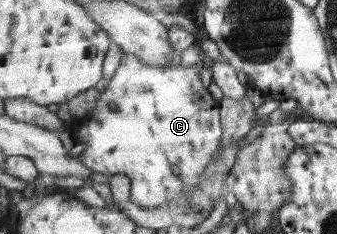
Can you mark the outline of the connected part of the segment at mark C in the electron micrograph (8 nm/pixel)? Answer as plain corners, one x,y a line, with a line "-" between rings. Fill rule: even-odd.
126,53
95,107
84,119
75,123
75,140
83,141
86,146
81,160
96,173
128,175
132,179
132,202
136,206
152,210
166,201
180,197
184,189
196,188
208,165
221,151
224,134
221,104
206,90
201,69
201,64
189,67
151,66
136,54
-
111,105
117,109
113,111

